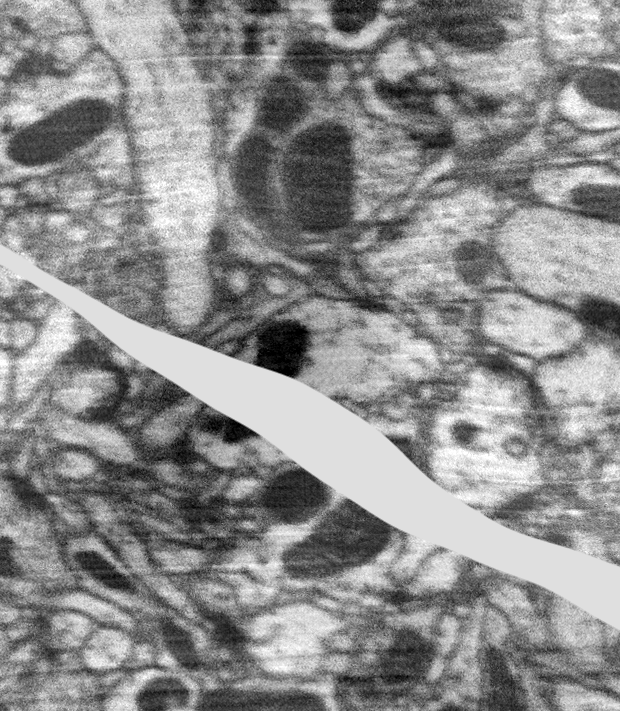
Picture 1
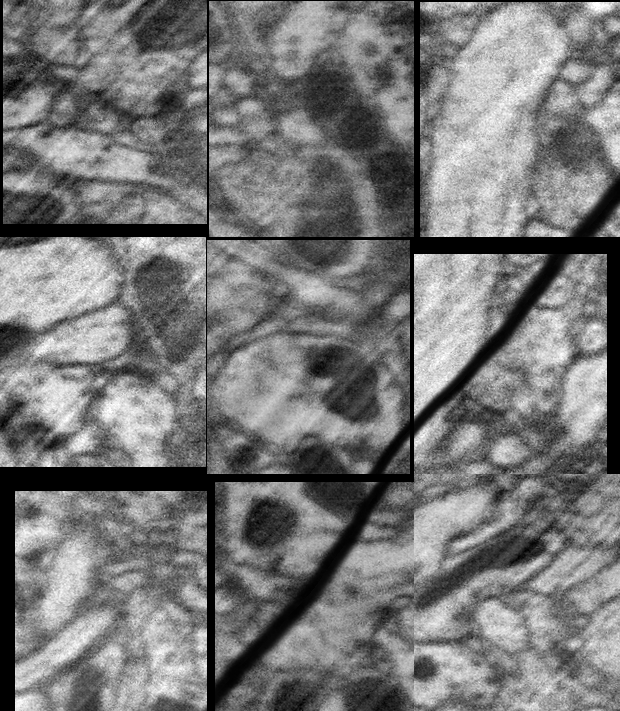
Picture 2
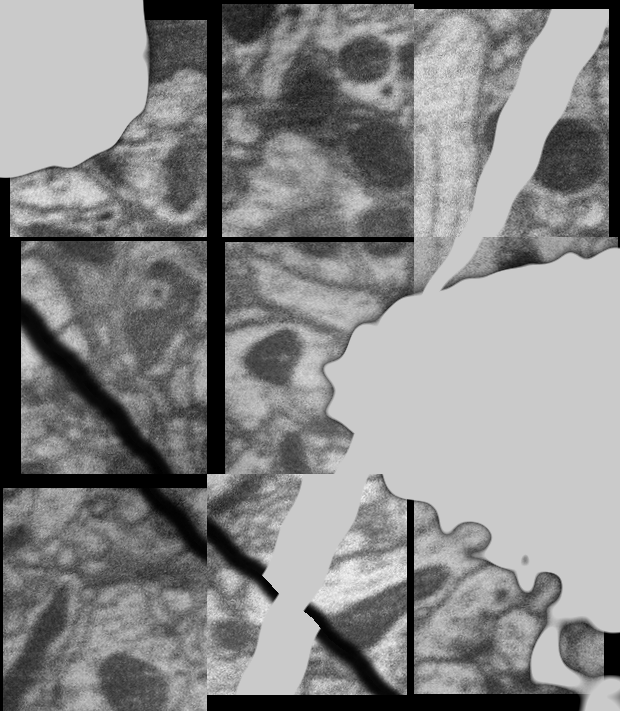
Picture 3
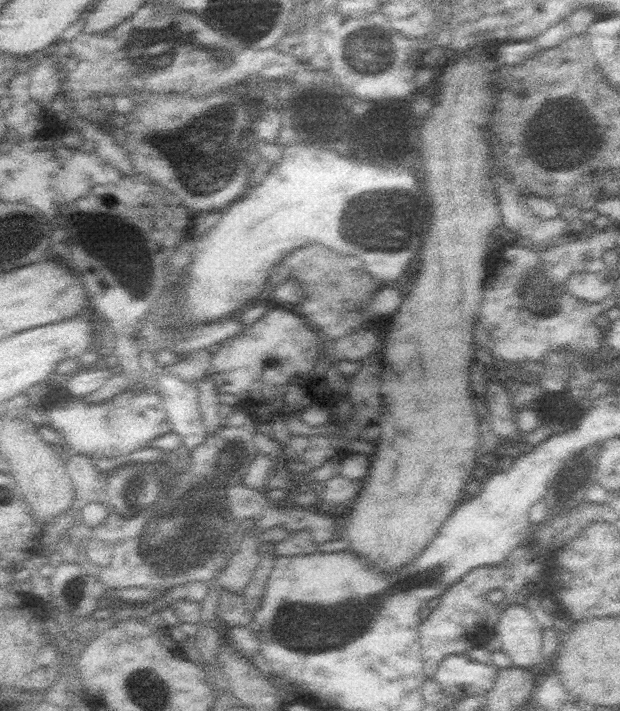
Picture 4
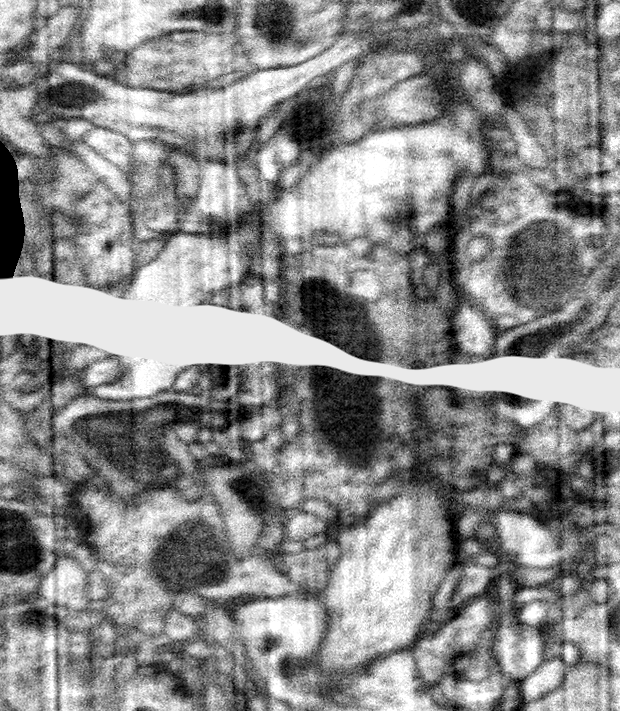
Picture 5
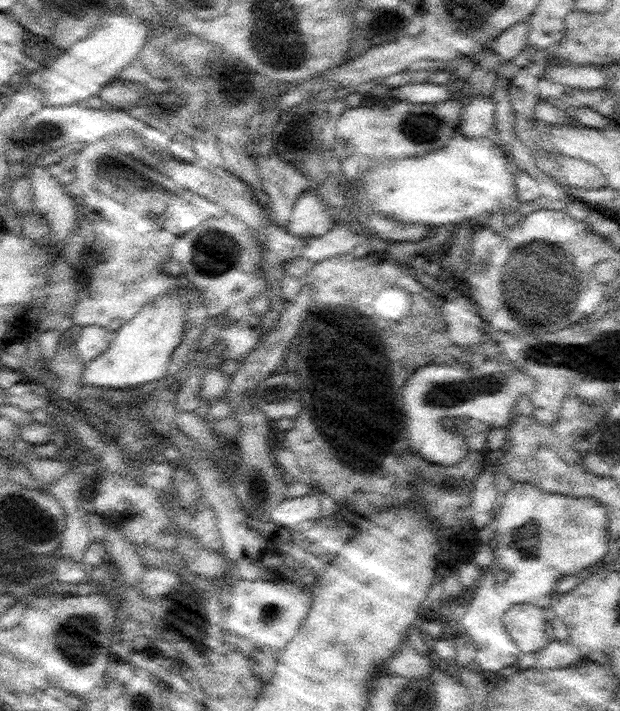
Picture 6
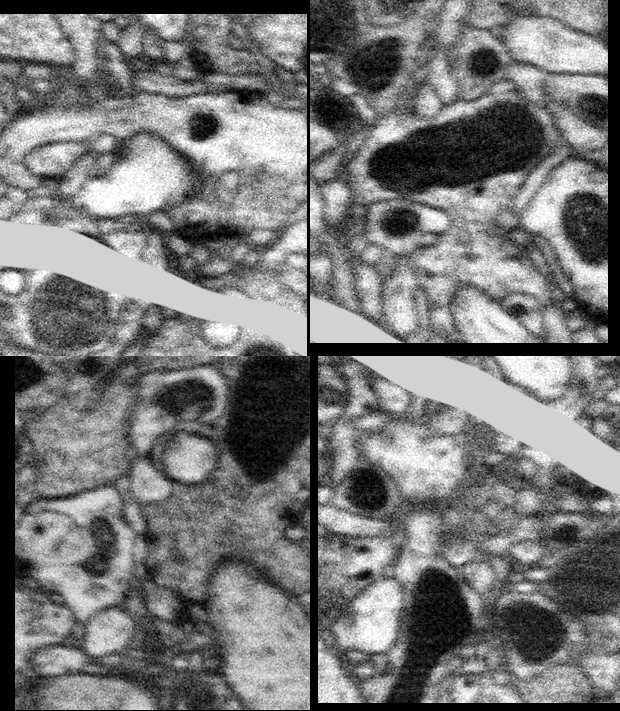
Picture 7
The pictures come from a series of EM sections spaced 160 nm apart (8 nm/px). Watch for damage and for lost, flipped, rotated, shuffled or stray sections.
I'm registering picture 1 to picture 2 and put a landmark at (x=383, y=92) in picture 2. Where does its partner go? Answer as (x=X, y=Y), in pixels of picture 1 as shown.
(x=258, y=68)

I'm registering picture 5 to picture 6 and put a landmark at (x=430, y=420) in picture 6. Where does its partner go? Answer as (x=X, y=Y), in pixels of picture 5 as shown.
(x=429, y=432)

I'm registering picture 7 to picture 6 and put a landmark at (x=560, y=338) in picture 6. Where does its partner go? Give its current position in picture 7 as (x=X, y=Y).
(x=66, y=356)

